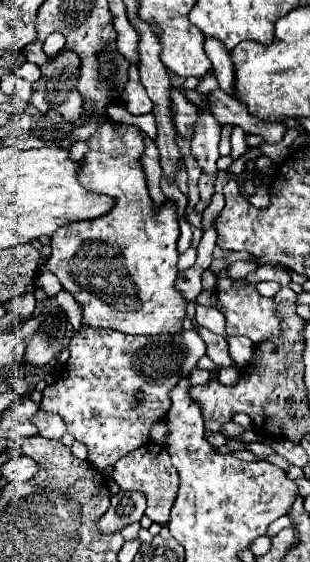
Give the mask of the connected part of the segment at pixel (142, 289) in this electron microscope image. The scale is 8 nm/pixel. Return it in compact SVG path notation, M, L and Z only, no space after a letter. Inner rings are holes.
M102 121L98 131L88 139L90 151L82 159L80 183L94 191L116 199L112 213L94 221L78 221L58 229L52 237L52 255L48 259L48 269L58 277L62 287L72 293L72 297L82 305L82 325L94 329L118 329L128 335L180 335L184 331L182 321L186 319L188 301L176 289L178 279L178 251L176 241L180 235L178 215L172 201L164 203L156 213L152 209L152 199L146 189L144 171L140 165L140 155L144 151L144 133L134 125Z

